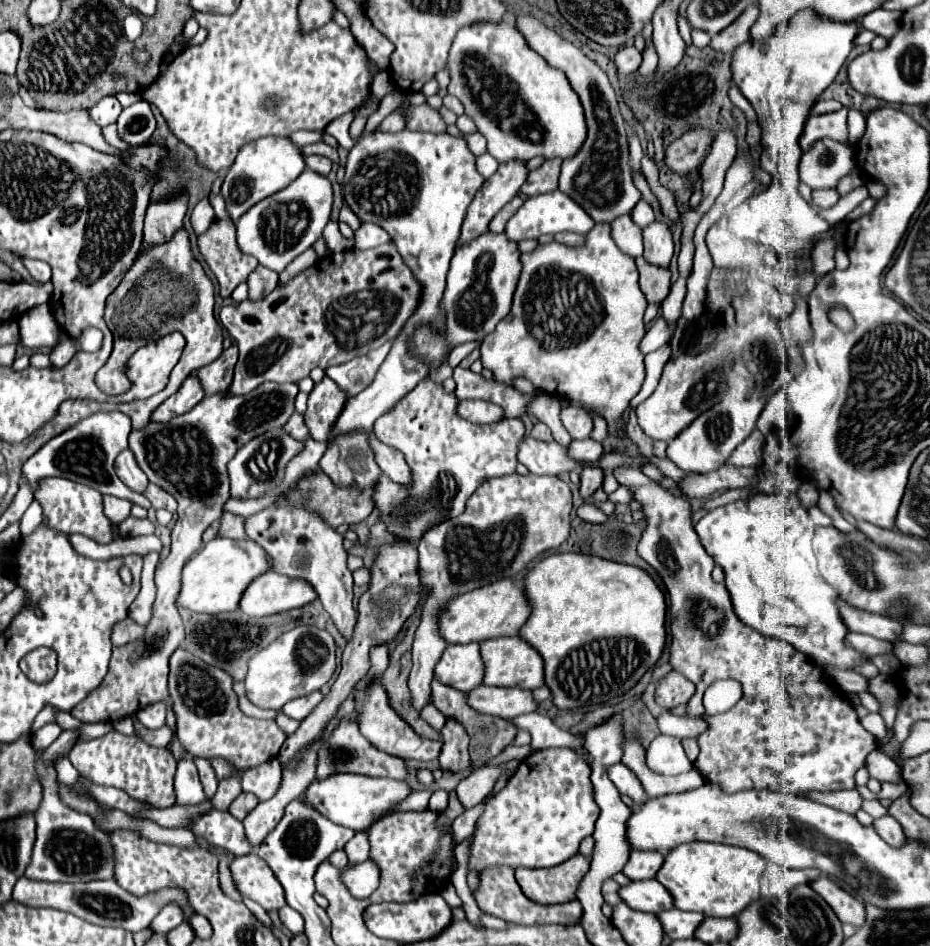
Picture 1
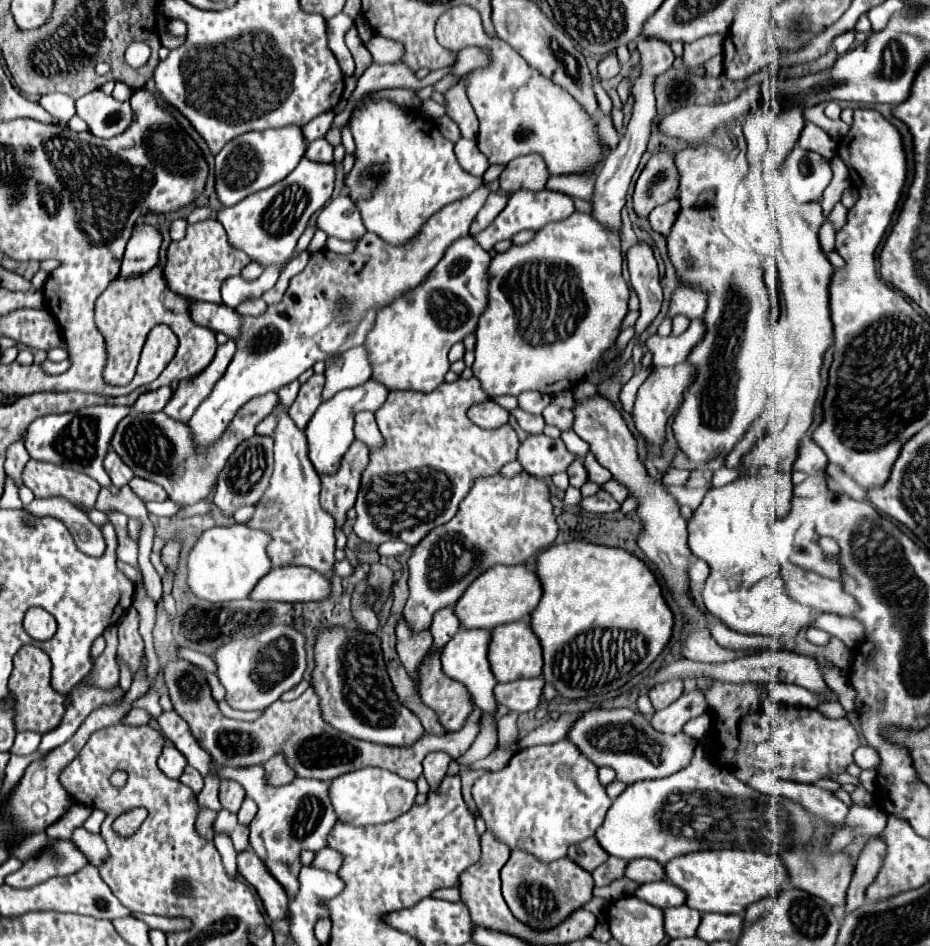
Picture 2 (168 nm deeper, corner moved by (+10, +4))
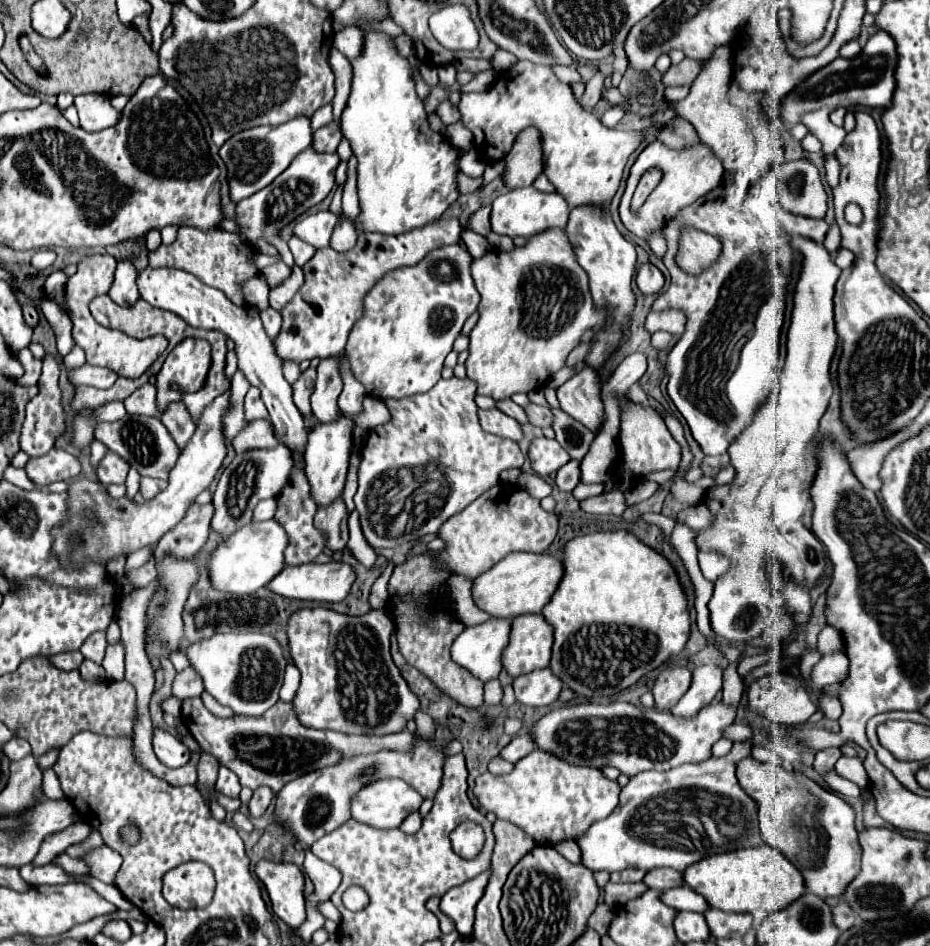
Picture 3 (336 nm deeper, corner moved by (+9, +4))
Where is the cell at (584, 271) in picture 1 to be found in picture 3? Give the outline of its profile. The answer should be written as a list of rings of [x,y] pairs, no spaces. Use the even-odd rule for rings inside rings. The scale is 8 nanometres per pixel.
[[[550,228],[542,234],[534,234],[526,246],[510,252],[490,250],[486,256],[474,260],[472,278],[482,300],[478,306],[480,320],[470,332],[470,356],[466,360],[466,372],[468,378],[478,382],[478,394],[492,396],[494,400],[510,398],[516,392],[530,392],[546,384],[554,372],[566,366],[566,358],[580,344],[582,334],[602,326],[608,318],[608,310],[594,304],[588,274],[578,264],[568,234],[562,228]]]

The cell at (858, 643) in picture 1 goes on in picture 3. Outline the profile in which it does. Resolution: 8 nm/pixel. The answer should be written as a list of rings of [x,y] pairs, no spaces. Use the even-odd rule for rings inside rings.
[[[826,625],[818,634],[818,650],[824,655],[839,652],[844,646],[841,633],[835,628]]]

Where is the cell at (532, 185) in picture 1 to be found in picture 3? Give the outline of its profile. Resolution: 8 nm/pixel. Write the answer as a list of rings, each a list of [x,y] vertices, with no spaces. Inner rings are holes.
[[[526,128],[524,134],[518,134],[514,148],[504,158],[506,168],[502,174],[504,186],[510,190],[532,186],[534,180],[544,170],[540,134],[534,128]]]

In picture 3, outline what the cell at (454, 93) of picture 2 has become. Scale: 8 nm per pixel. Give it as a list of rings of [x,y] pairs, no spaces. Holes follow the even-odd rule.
[[[482,70],[482,72],[474,74],[474,78],[462,86],[462,92],[468,94],[468,92],[476,92],[480,88],[490,88],[490,84],[494,82],[494,76],[496,76],[494,70]]]

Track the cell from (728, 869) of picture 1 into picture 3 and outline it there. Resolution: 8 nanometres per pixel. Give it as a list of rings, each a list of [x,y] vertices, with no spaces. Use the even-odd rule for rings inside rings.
[[[768,844],[742,848],[702,858],[684,870],[684,884],[706,898],[708,906],[752,906],[764,912],[778,912],[806,892],[802,874],[778,850]]]

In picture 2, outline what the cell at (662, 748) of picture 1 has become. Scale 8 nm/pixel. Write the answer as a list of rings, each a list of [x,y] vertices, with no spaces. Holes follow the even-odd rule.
[[[695,688],[691,692],[681,694],[671,706],[657,710],[651,724],[661,732],[677,734],[677,732],[683,732],[683,726],[689,720],[701,716],[707,710],[709,710],[709,704],[705,700],[705,694],[699,688]]]

